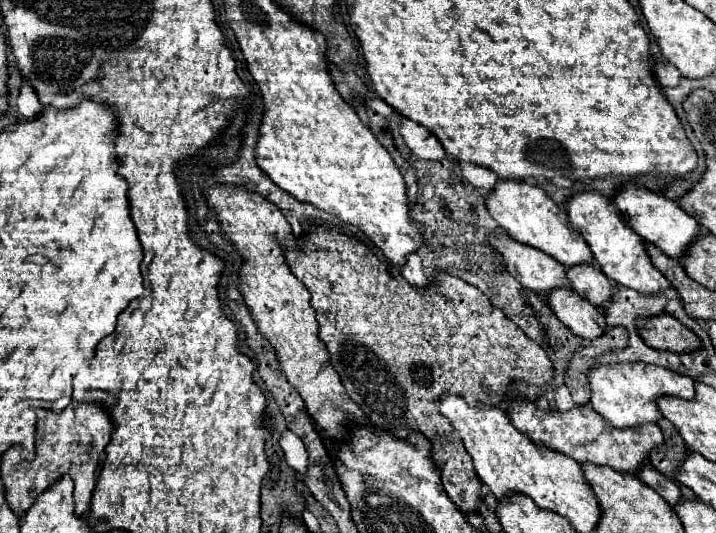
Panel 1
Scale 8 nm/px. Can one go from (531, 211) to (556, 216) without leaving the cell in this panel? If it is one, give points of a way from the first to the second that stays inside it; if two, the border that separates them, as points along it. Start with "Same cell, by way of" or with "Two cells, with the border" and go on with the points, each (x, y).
Same cell, by way of (544, 215)

